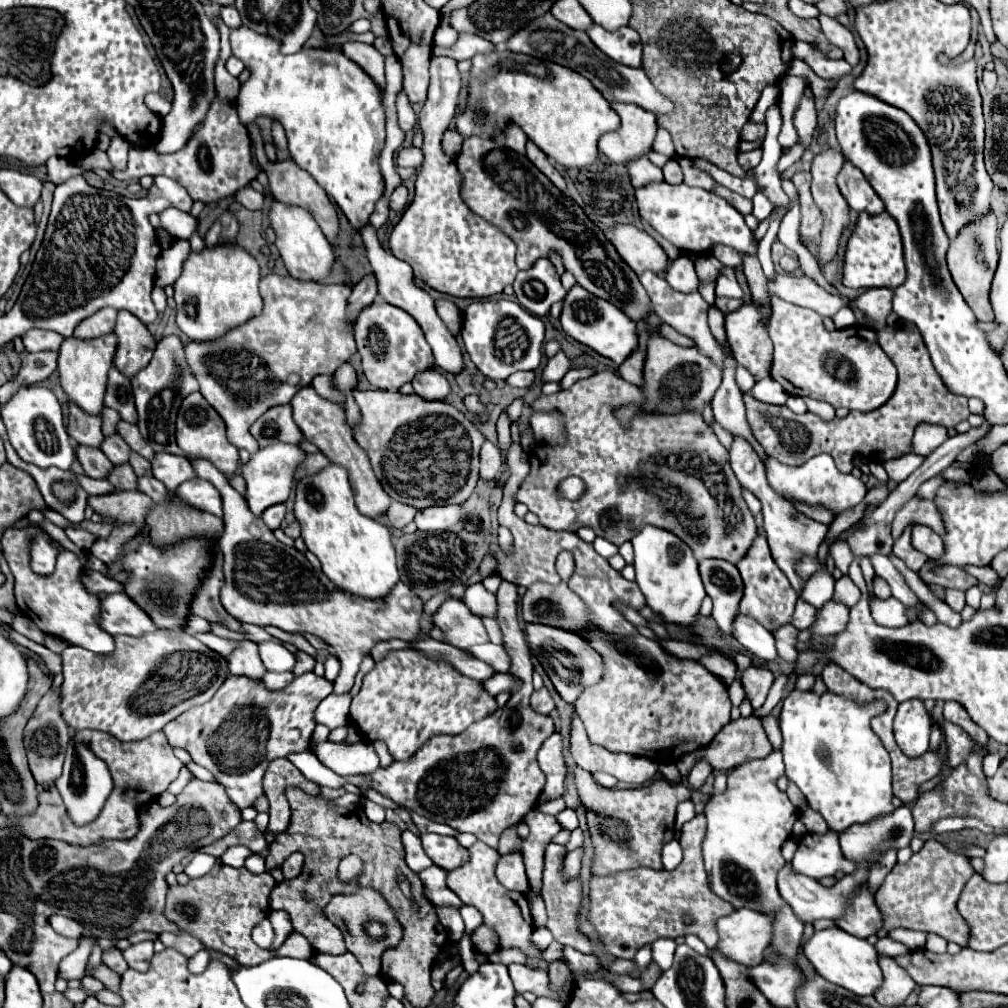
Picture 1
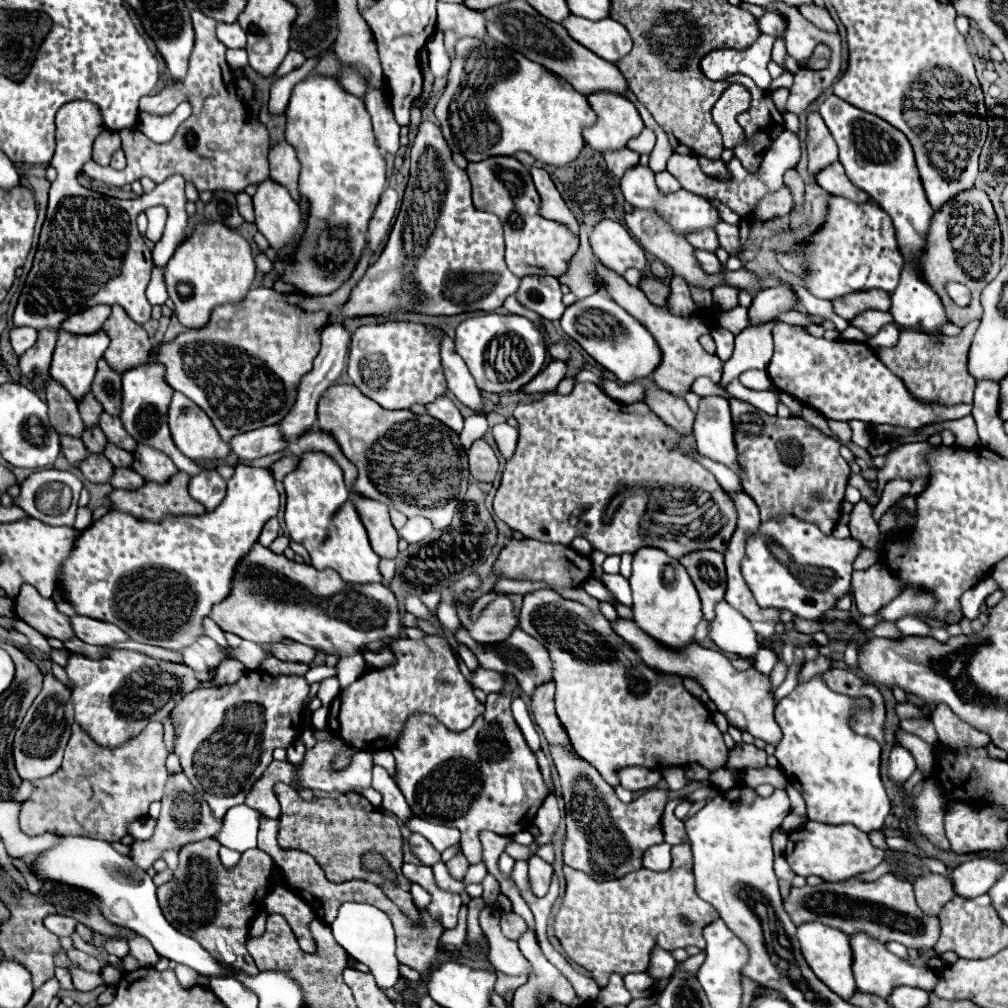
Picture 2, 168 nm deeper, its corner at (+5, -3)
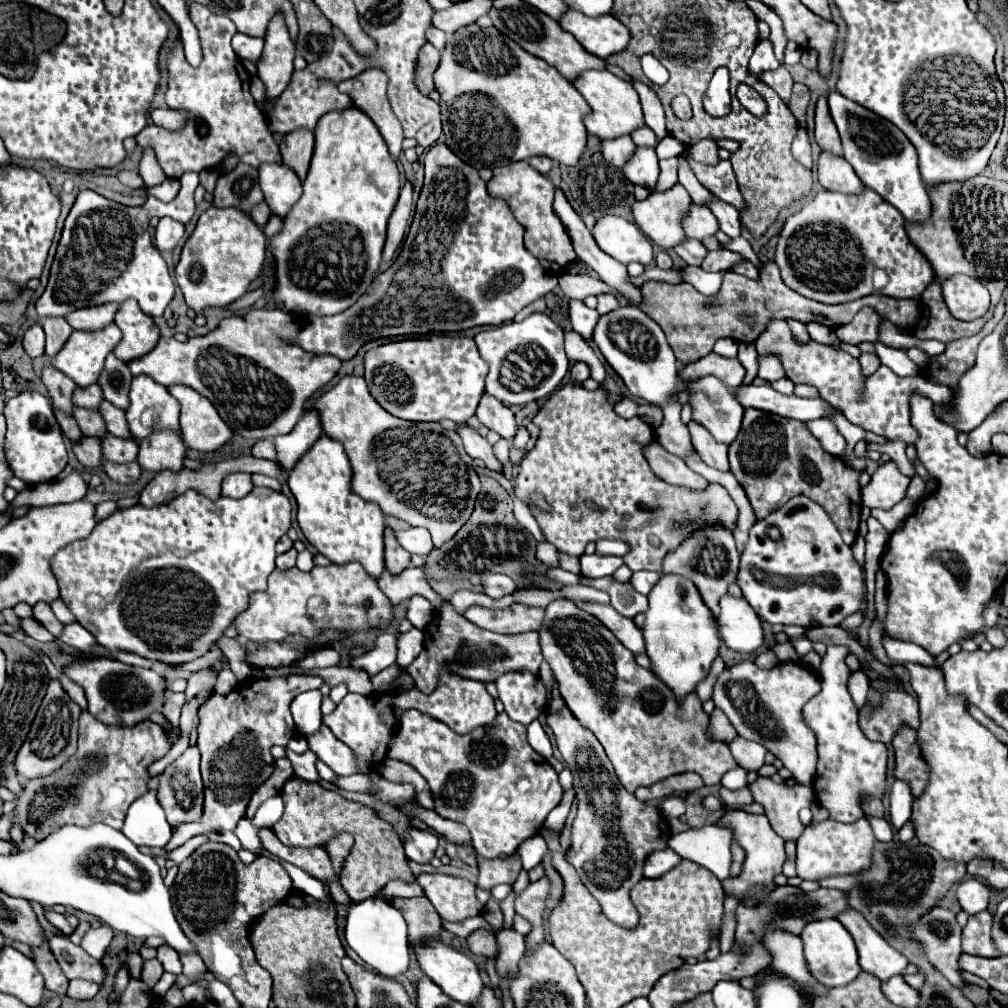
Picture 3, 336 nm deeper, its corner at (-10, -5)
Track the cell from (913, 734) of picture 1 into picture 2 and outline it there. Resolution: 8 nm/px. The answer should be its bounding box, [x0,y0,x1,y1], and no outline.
[888,741,916,785]

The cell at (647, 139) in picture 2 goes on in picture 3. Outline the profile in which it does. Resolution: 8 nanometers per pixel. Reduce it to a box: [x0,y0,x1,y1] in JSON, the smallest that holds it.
[631,127,657,147]

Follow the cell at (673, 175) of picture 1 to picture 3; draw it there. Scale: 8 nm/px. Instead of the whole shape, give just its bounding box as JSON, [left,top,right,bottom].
[633,183,691,249]

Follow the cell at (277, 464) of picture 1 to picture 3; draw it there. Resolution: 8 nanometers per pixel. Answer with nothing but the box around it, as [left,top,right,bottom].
[51,487,291,665]

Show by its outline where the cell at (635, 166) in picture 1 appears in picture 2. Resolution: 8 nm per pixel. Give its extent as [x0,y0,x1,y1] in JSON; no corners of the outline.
[604,147,640,177]

